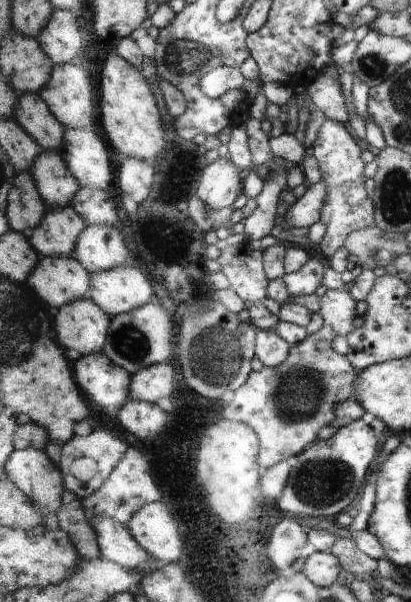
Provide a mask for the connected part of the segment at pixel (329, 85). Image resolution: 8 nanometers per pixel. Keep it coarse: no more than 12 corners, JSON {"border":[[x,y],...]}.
{"border":[[321,75],[306,87],[329,119],[349,123],[343,86]]}

